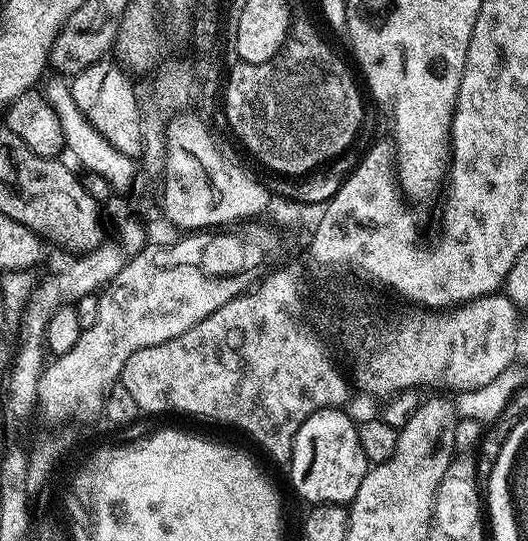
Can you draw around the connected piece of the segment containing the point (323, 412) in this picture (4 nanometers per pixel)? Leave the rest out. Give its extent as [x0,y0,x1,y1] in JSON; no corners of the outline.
[287,407,371,505]

